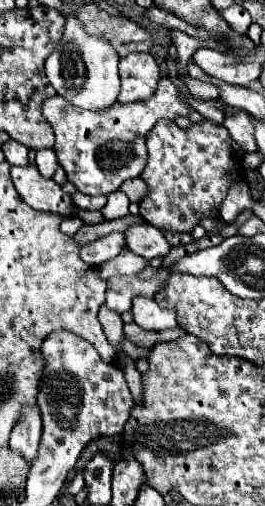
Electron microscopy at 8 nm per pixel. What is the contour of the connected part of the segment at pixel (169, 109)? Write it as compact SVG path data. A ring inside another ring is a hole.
M161 77L153 97L149 97L145 101L125 103L125 105L117 101L103 111L79 109L59 95L55 95L43 103L43 115L55 131L55 147L53 149L57 153L57 159L59 159L61 167L65 169L67 179L77 187L77 191L81 191L85 195L109 195L109 193L117 191L123 181L139 177L147 163L147 147L145 147L147 133L155 127L155 123L159 119L175 121L177 117L189 117L189 113L191 113L191 107L183 101L181 91L175 87L175 83L169 77Z

